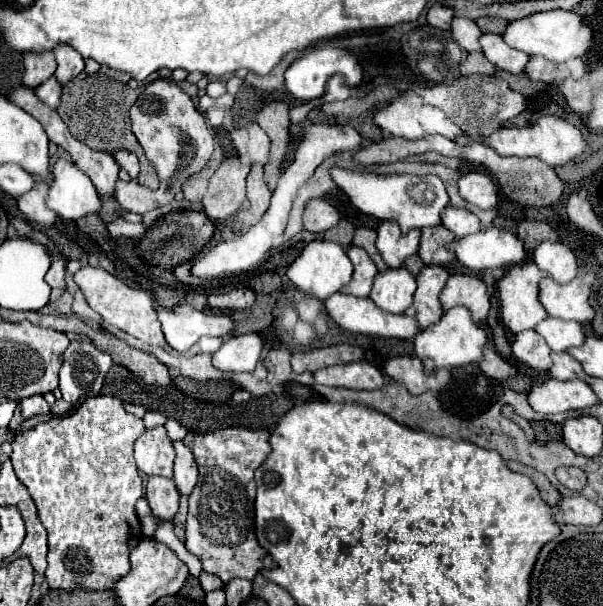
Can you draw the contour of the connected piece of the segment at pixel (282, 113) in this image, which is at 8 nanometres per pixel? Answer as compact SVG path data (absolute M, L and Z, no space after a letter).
M267 103L257 115L257 123L265 129L273 145L269 165L265 165L265 183L273 191L283 173L285 151L289 147L289 107L285 103Z

